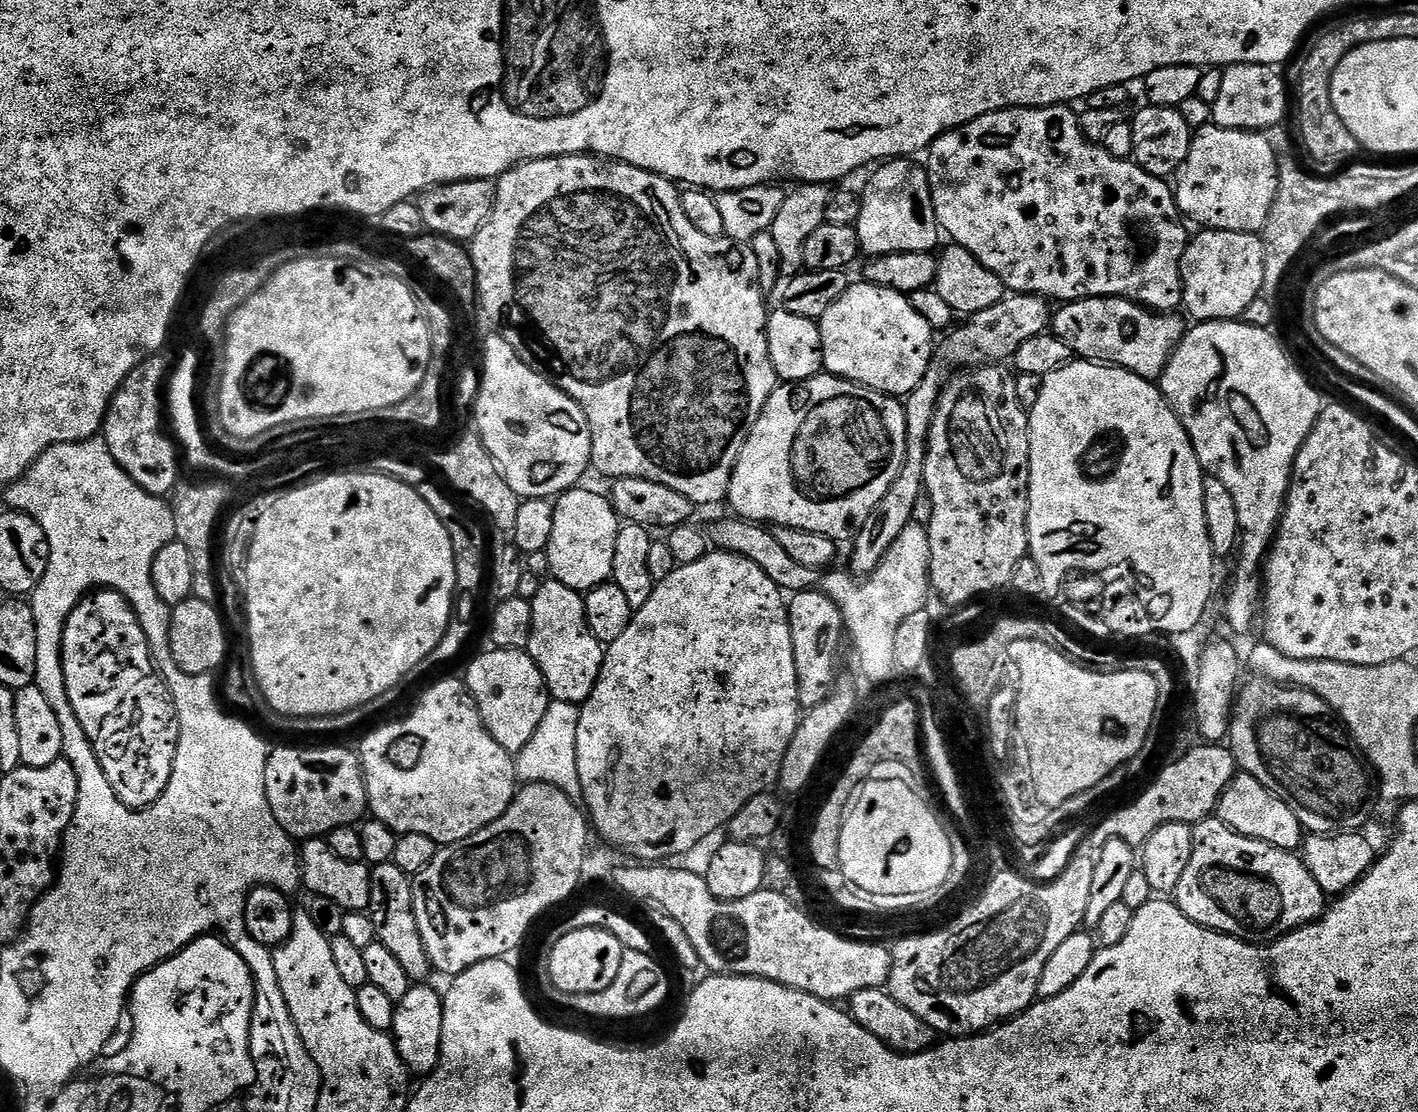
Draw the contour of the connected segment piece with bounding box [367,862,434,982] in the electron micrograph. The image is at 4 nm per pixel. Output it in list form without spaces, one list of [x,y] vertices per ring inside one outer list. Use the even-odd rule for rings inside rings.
[[[394,863],[378,864],[372,868],[372,873],[370,874],[370,906],[367,910],[368,917],[374,922],[374,930],[376,931],[376,938],[379,944],[386,946],[386,950],[390,950],[390,954],[394,954],[394,958],[398,958],[398,963],[401,964],[406,969],[406,974],[414,982],[424,982],[429,978],[428,975],[433,975],[434,969],[430,958],[426,954],[426,946],[422,942],[422,934],[418,930],[418,922],[416,921],[416,915],[414,914],[414,898],[412,897],[412,880],[407,876],[402,870],[398,870],[398,866]]]

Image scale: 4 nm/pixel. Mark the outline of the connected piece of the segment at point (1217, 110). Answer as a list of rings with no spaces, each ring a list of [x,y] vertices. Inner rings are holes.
[[[1230,64],[1224,68],[1222,90],[1218,99],[1212,103],[1212,123],[1219,128],[1242,130],[1243,132],[1264,132],[1275,124],[1284,120],[1284,115],[1290,112],[1290,88],[1284,85],[1284,80],[1279,76],[1277,69],[1271,64]]]

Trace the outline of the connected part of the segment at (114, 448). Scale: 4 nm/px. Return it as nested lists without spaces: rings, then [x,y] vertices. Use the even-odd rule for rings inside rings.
[[[164,354],[148,356],[141,364],[134,366],[126,382],[122,382],[108,403],[102,429],[102,438],[110,446],[110,454],[114,454],[118,466],[122,466],[122,470],[126,470],[126,474],[130,474],[130,478],[142,486],[142,490],[162,497],[167,497],[181,479],[178,448],[166,431],[166,408],[162,403],[169,376],[170,364],[168,368]]]

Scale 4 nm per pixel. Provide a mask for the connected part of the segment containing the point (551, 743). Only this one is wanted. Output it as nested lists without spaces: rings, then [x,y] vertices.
[[[552,700],[538,722],[538,730],[522,750],[515,753],[516,778],[521,785],[545,784],[562,790],[571,800],[583,801],[582,778],[578,778],[578,718],[580,705]]]

